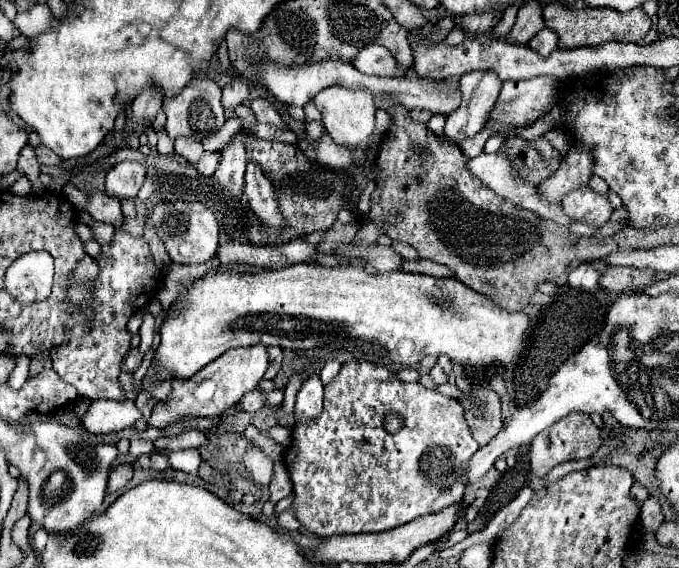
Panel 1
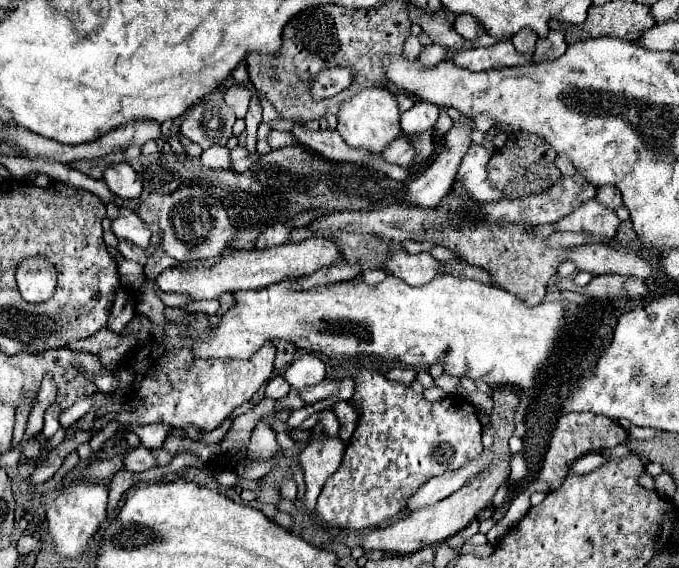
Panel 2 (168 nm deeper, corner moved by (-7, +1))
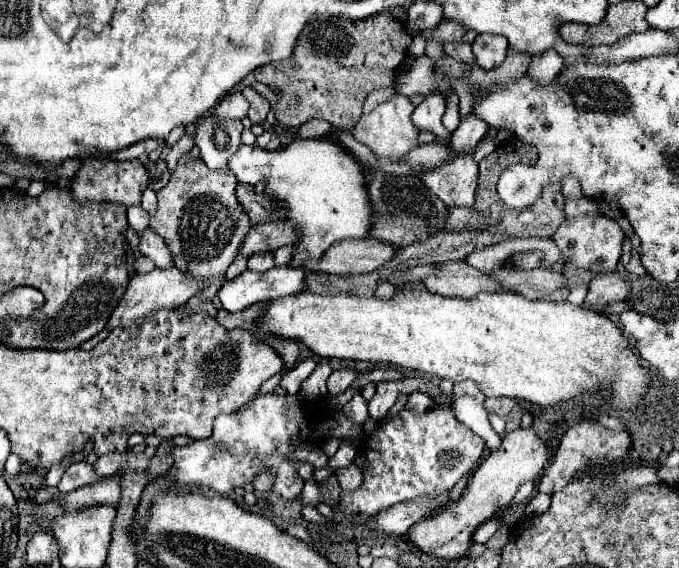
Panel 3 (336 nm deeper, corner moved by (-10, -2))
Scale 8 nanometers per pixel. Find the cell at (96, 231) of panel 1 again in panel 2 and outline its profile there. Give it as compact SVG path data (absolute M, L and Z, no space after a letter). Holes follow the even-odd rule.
M119 240L119 252L127 258L127 260L135 260L135 262L139 262L141 266L145 266L145 262L147 262L147 254L145 254L145 250L143 248L139 248L139 246L135 246L135 244L131 244L131 242L121 242Z

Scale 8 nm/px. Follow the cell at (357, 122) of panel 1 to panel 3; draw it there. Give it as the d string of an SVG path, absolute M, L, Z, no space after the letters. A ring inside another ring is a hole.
M394 95L392 99L384 101L382 105L378 105L372 113L362 115L362 119L356 123L356 127L352 129L352 135L358 143L366 145L372 149L372 153L376 157L386 157L386 159L398 159L402 155L406 155L410 149L414 149L418 145L416 137L418 131L414 131L414 125L410 123L410 115L414 111L414 105L410 103L408 97L404 95Z

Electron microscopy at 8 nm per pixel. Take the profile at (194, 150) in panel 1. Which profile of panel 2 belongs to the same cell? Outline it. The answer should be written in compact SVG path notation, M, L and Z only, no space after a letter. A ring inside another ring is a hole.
M211 146L207 150L203 150L203 154L199 156L201 164L205 168L213 168L213 170L233 170L231 168L231 158L229 158L229 148L227 146Z

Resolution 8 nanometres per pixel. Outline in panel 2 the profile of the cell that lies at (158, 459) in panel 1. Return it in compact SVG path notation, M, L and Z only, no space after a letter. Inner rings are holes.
M139 446L139 448L129 448L129 450L123 454L123 464L125 464L125 468L127 468L129 472L145 472L145 470L157 466L153 454L151 454L147 448L143 448L143 446Z

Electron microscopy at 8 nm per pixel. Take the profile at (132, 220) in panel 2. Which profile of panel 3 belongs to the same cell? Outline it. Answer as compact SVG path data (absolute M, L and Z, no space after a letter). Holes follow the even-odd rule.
M146 229L142 233L138 233L140 237L140 243L138 243L138 251L144 255L144 257L150 257L156 267L172 267L172 255L166 247L166 243L162 241L160 235L156 235L156 231L152 229Z

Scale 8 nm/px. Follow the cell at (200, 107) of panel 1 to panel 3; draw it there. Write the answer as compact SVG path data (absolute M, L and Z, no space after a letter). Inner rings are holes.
M214 113L204 115L194 135L202 161L210 169L226 169L230 155L234 155L240 145L242 129L238 119L218 119Z

